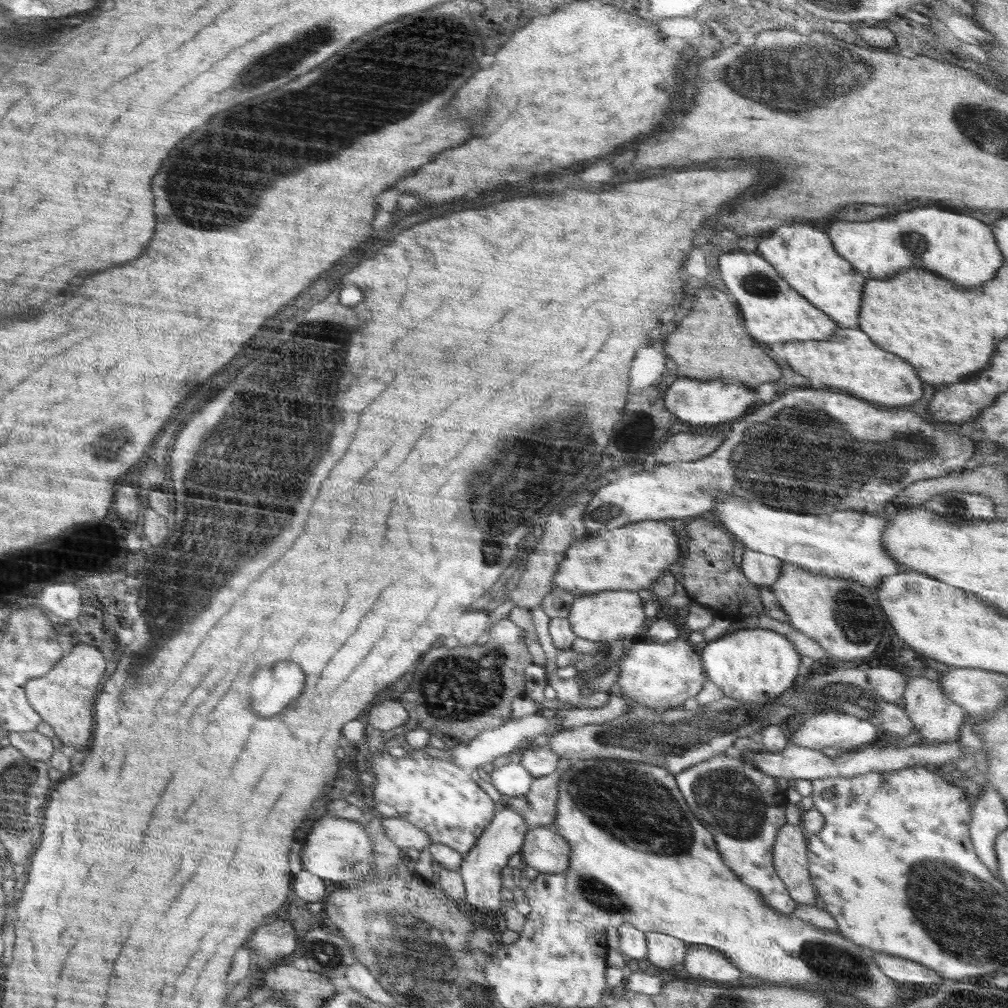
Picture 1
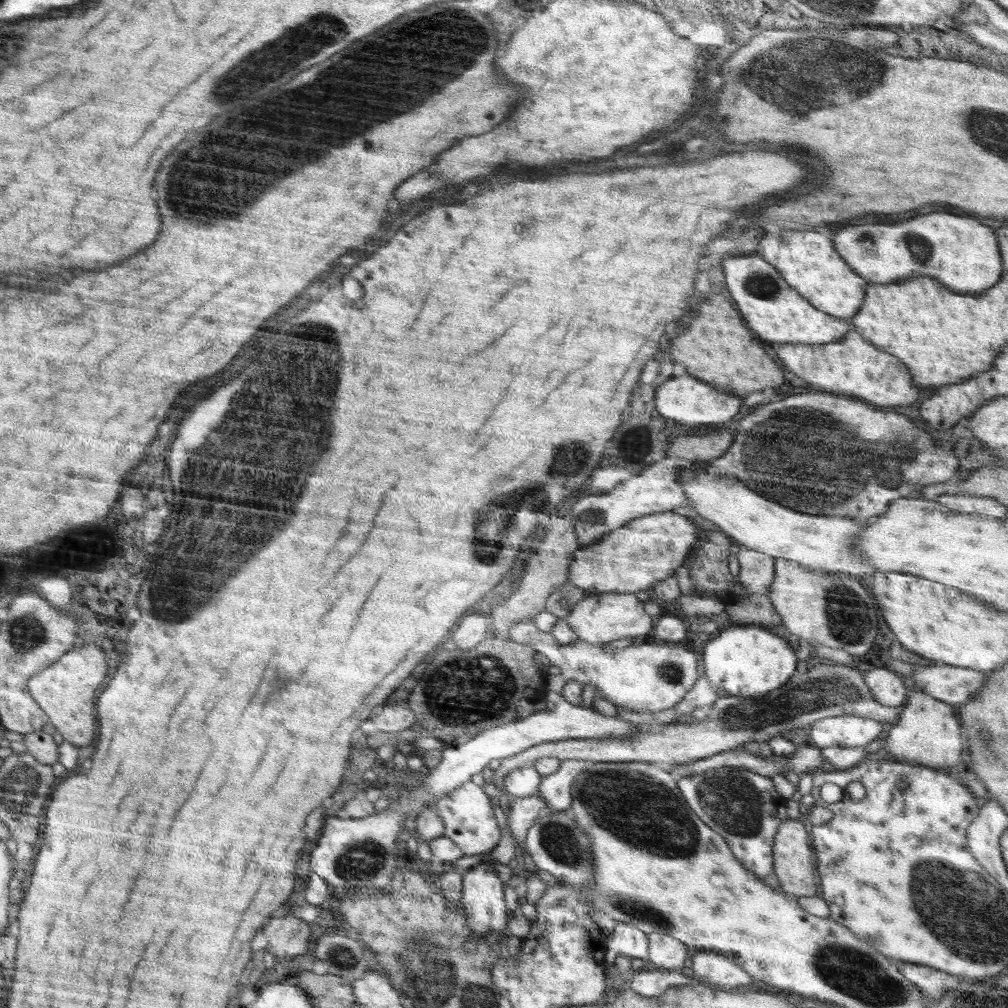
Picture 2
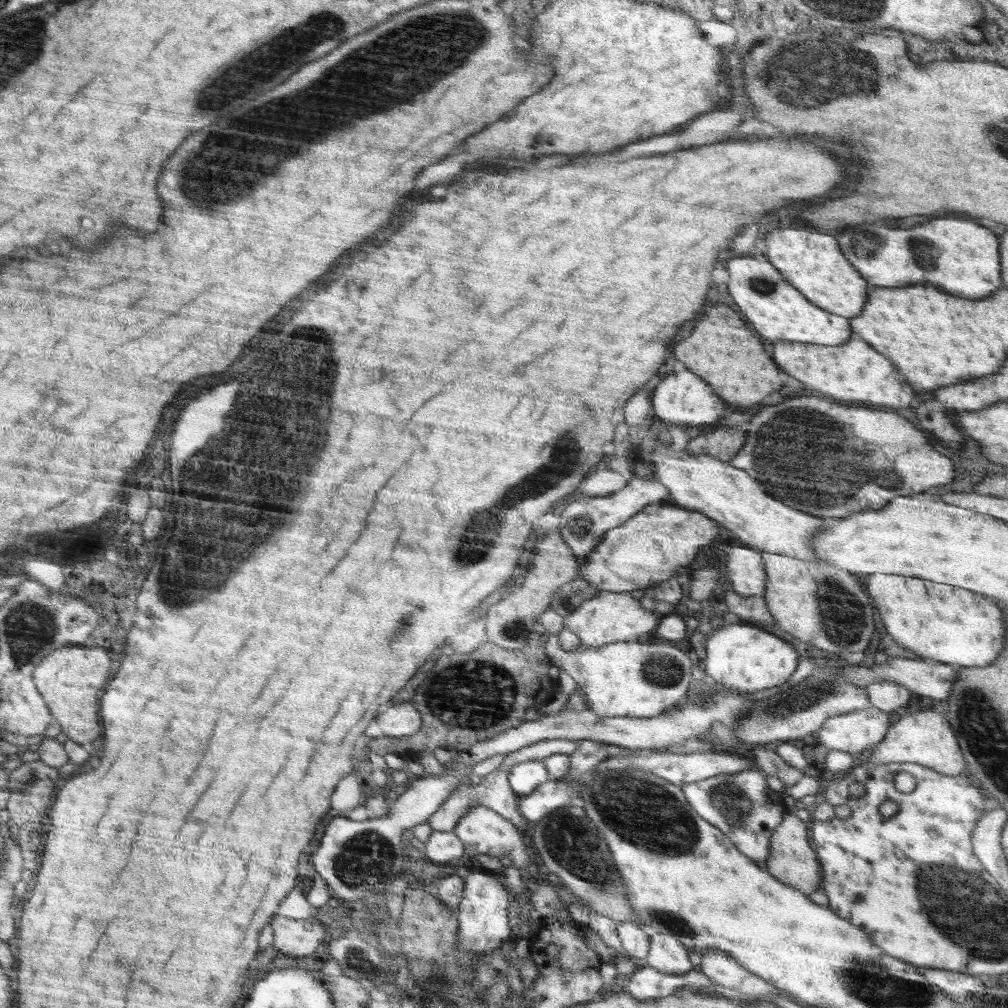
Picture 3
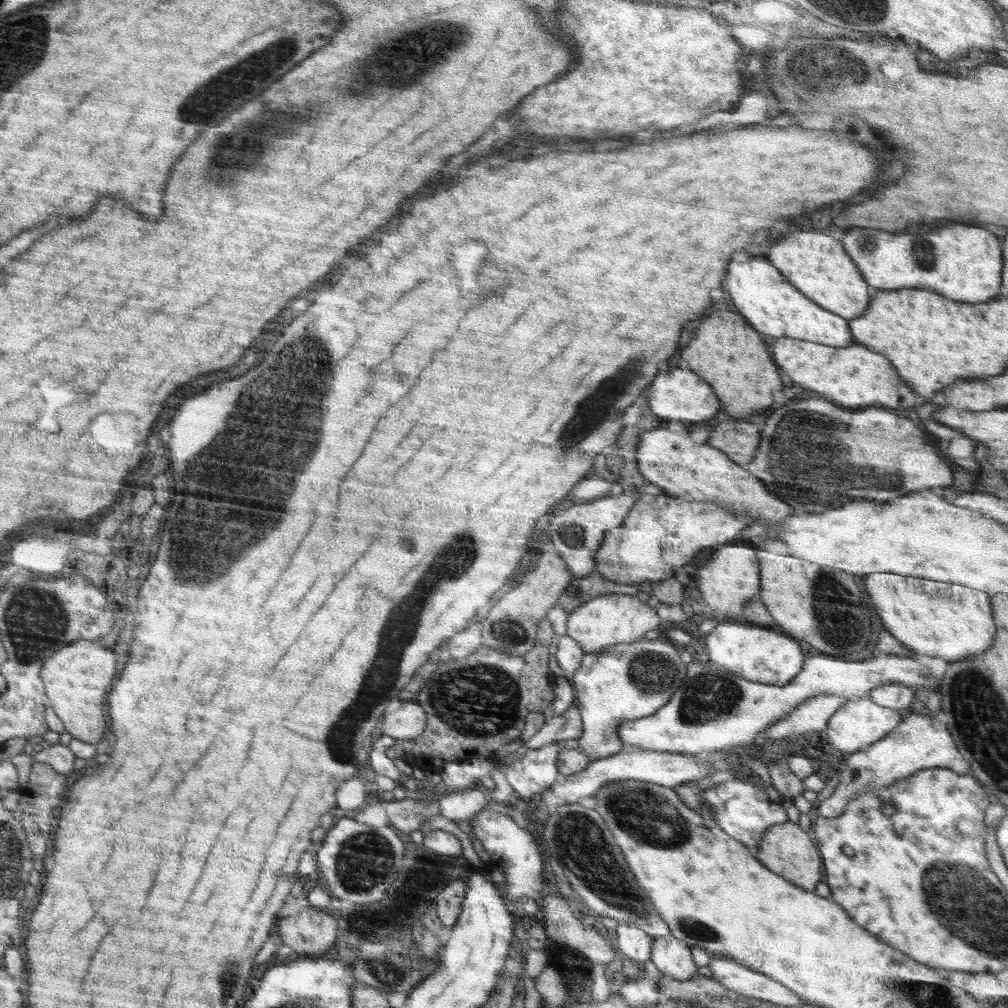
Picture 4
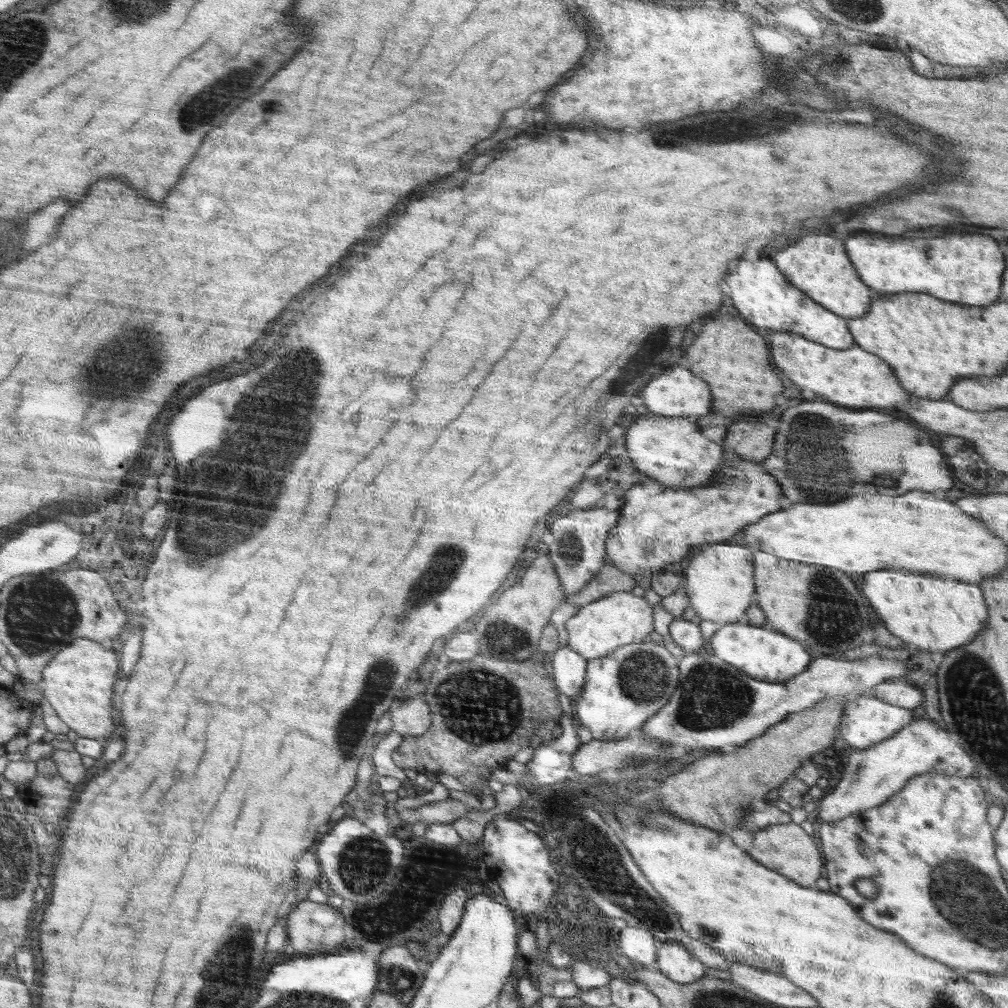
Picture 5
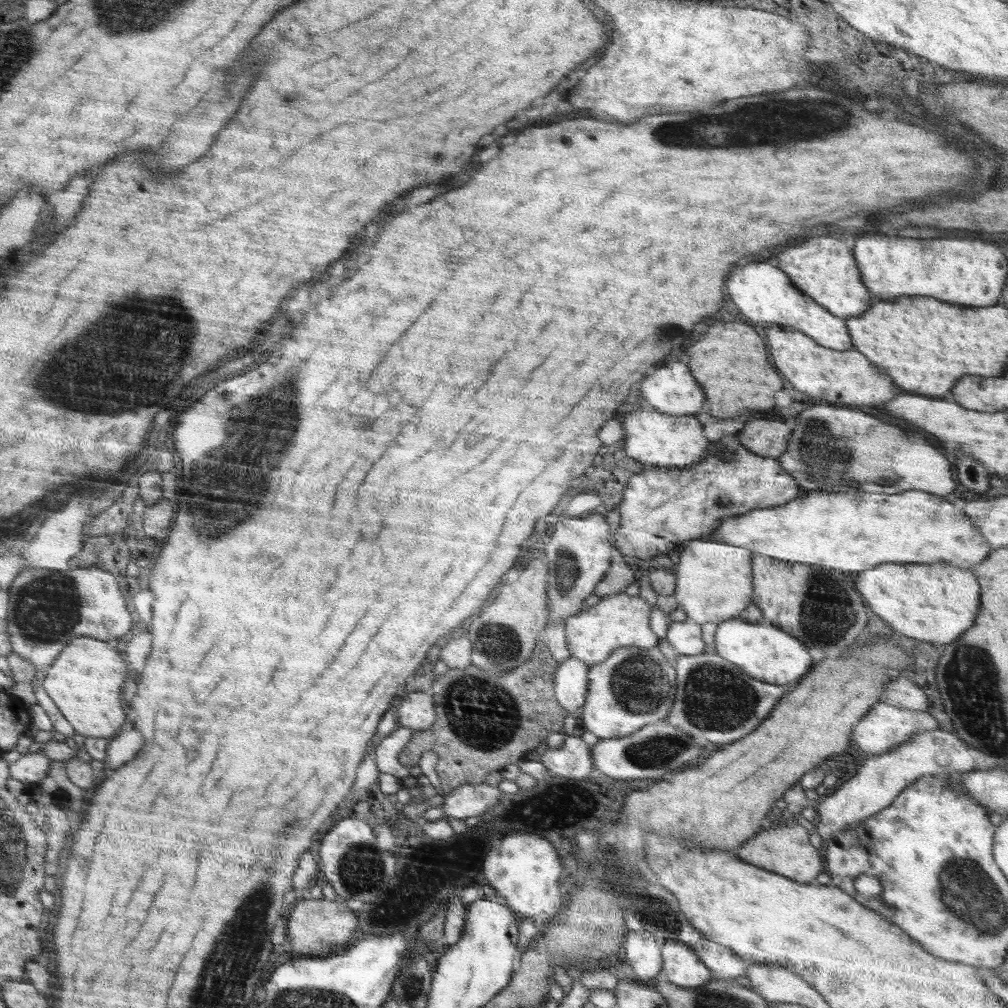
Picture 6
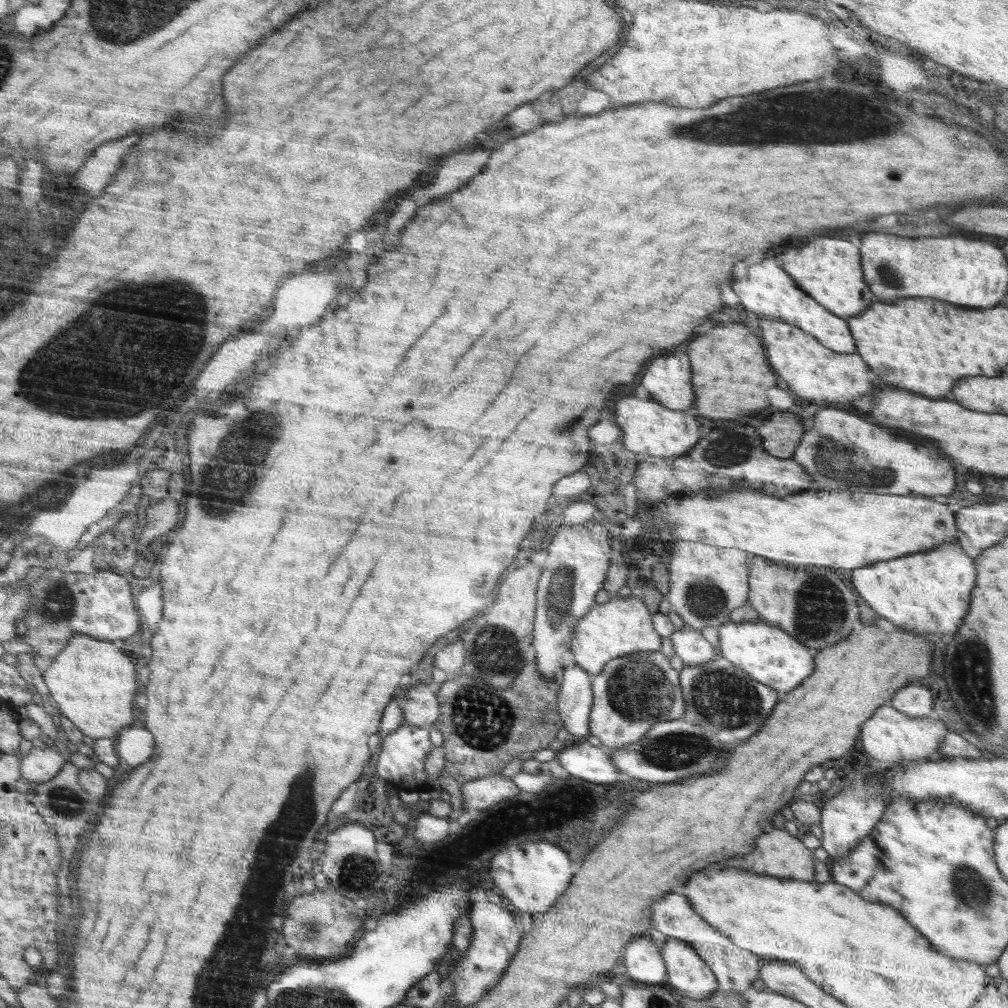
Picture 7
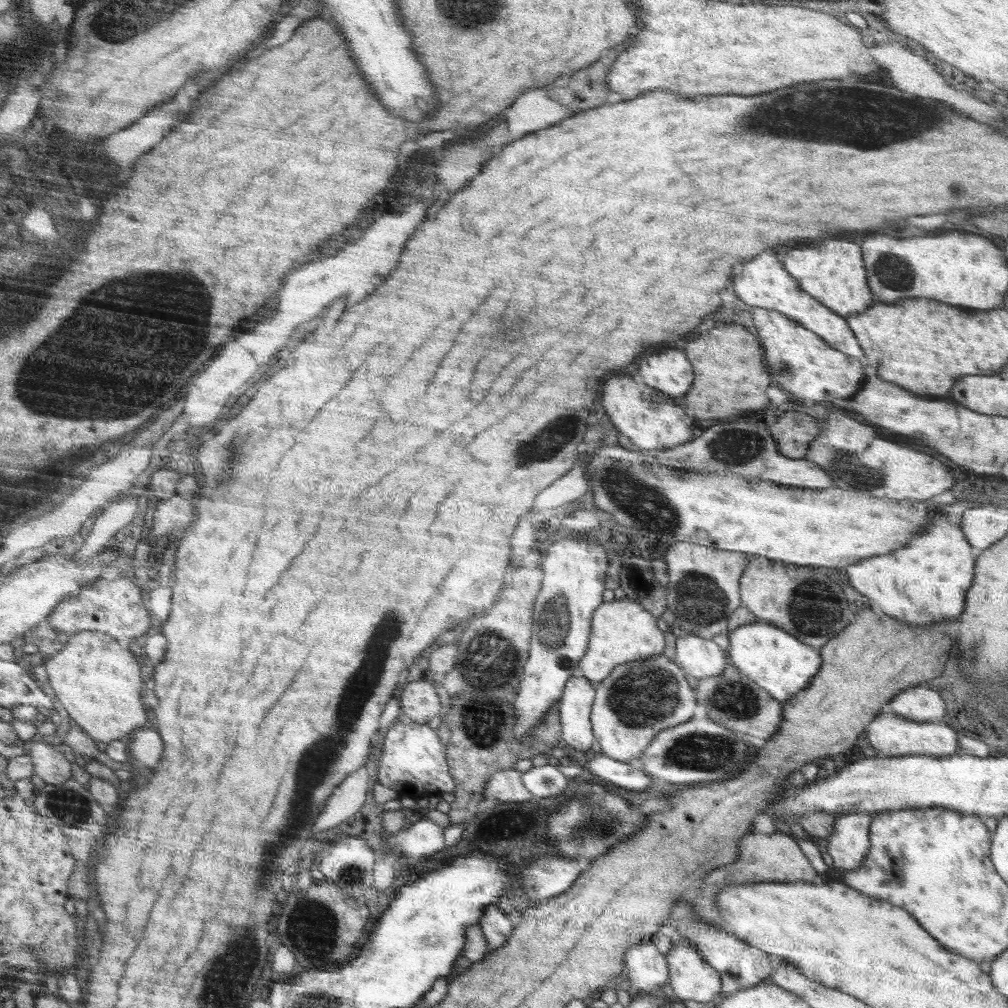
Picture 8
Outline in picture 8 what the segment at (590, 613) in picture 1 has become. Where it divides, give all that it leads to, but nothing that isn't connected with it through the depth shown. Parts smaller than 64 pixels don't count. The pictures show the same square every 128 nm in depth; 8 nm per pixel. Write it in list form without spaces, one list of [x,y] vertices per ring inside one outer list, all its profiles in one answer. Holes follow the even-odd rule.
[[[629,599],[603,602],[590,620],[590,640],[586,655],[579,660],[579,674],[596,684],[619,665],[663,655],[664,634],[658,628],[657,618],[643,606]]]

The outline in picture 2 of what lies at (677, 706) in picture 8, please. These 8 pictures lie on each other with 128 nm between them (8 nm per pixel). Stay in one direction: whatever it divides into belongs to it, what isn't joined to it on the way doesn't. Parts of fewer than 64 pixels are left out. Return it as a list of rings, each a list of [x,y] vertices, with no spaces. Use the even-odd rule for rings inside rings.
[[[533,618],[516,622],[508,630],[509,640],[531,645],[550,661],[552,667],[558,668],[562,678],[594,686],[596,695],[624,710],[657,713],[674,707],[700,678],[697,655],[670,641],[650,644],[640,640],[623,649],[612,649],[609,644],[592,645],[580,639],[565,645],[558,643],[551,632],[538,630],[534,624]],[[568,759],[563,761],[560,768],[554,772],[542,777],[539,784],[540,797],[547,803],[546,812],[567,810],[572,803],[572,784],[576,778],[586,770],[588,761]]]

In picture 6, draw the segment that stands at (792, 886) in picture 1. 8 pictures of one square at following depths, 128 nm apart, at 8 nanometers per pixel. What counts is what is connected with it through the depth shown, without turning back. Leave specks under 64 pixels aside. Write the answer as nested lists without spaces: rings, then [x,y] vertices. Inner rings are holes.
[[[798,823],[784,824],[779,828],[758,832],[754,838],[748,838],[738,851],[738,858],[742,862],[758,866],[764,870],[773,871],[796,882],[814,882],[818,874],[825,869],[818,851],[808,839],[807,830]]]

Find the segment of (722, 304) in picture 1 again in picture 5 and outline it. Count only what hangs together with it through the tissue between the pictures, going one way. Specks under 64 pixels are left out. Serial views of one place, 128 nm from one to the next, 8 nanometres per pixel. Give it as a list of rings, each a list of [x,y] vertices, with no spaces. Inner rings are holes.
[[[730,314],[712,320],[702,328],[702,334],[688,348],[686,360],[690,362],[692,374],[710,384],[712,406],[718,414],[724,416],[758,414],[772,410],[776,406],[776,396],[782,394],[784,390],[780,378],[774,374],[774,368],[770,366],[764,338],[758,336],[754,330],[750,330],[743,320]],[[724,318],[728,318],[728,322]],[[702,342],[704,342],[704,354],[702,354]]]

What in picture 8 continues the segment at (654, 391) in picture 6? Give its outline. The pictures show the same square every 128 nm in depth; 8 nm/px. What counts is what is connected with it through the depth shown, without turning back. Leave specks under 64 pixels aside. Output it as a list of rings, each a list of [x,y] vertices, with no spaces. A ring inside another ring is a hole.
[[[668,348],[644,356],[638,362],[638,376],[644,380],[644,384],[676,398],[686,394],[694,372],[684,352]]]

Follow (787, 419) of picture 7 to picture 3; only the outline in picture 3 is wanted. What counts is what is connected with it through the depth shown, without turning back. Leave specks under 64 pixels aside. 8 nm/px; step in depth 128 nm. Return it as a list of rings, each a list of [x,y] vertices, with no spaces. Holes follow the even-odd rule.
[[[747,423],[729,426],[729,428],[720,428],[720,430],[714,430],[712,434],[699,435],[690,440],[684,450],[689,453],[712,455],[712,457],[722,461],[732,460],[738,454],[738,450],[744,446],[744,442],[746,442],[746,430]]]

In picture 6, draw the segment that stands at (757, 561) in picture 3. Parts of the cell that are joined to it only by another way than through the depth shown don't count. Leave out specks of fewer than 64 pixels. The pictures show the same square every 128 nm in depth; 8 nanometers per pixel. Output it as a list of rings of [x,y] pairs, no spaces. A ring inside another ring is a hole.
[[[710,538],[690,540],[678,548],[680,562],[676,566],[675,592],[680,608],[687,618],[699,625],[706,622],[721,622],[737,616],[753,600],[752,558],[754,554],[747,549],[731,546],[724,542],[711,542]]]

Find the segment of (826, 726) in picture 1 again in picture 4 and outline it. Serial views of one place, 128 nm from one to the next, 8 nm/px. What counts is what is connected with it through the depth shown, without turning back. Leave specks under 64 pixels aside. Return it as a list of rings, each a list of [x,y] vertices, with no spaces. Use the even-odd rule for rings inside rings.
[[[862,696],[854,700],[846,700],[846,703],[838,708],[830,717],[823,737],[835,749],[846,751],[847,753],[858,752],[884,738],[902,720],[899,711],[882,707],[872,702],[870,698]]]

